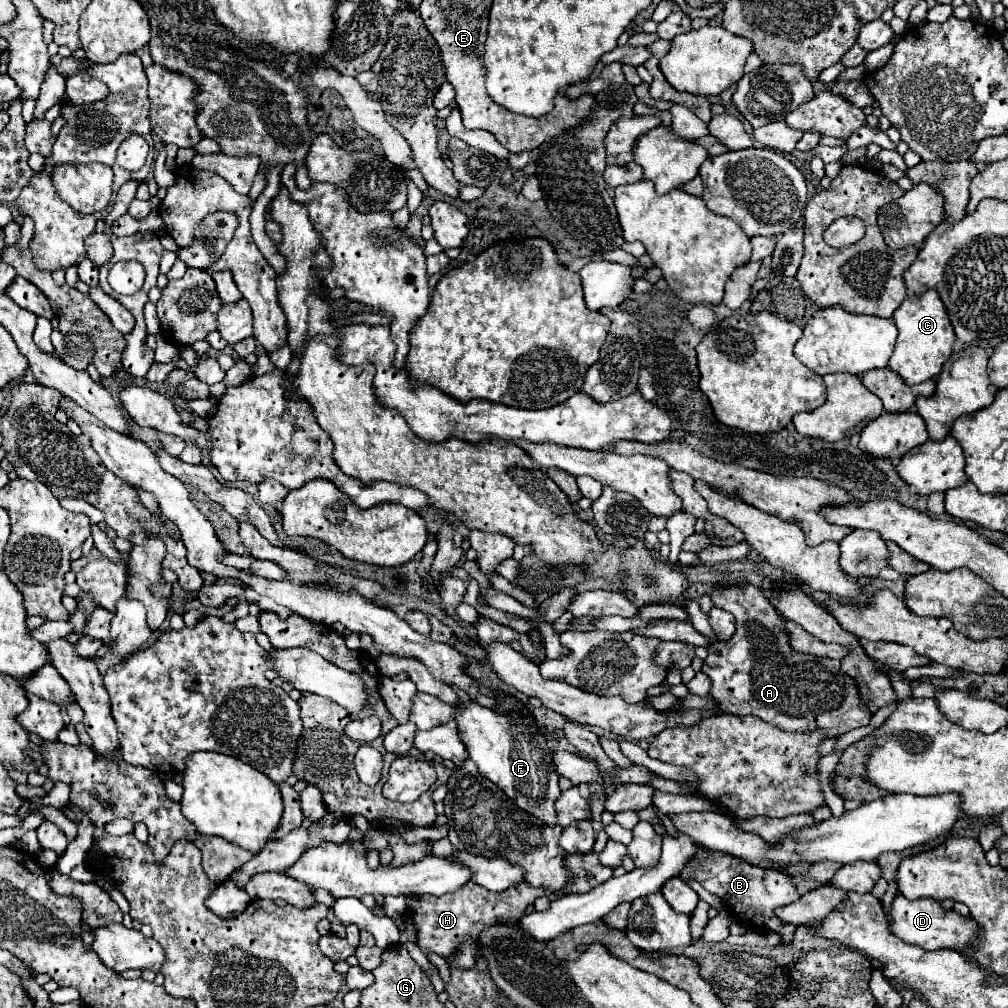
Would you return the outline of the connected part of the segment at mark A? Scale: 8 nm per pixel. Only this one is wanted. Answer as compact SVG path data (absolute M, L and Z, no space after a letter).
M754 585L730 587L724 591L710 593L710 597L716 607L732 613L736 619L736 633L732 635L732 639L728 639L726 643L724 641L712 643L708 647L708 657L702 667L702 671L712 681L710 695L722 713L756 715L756 717L776 725L778 729L798 731L798 733L806 733L806 731L812 731L814 727L822 727L828 737L844 735L852 729L866 727L870 723L872 715L870 715L868 707L860 701L856 683L850 681L850 677L840 671L840 661L792 651L788 645L788 637L784 635L784 631L778 625L778 623L782 623L782 617L770 605L770 601L766 601L764 593L758 587L754 587Z

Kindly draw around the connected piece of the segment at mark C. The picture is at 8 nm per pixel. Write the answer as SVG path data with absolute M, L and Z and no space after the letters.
M934 289L922 293L922 295L910 295L902 301L900 309L894 311L894 323L898 327L898 339L894 353L890 357L890 369L896 371L906 385L916 385L926 379L934 379L946 359L952 355L952 345L956 339L956 333L950 325L948 313L944 303L940 301L938 293Z

